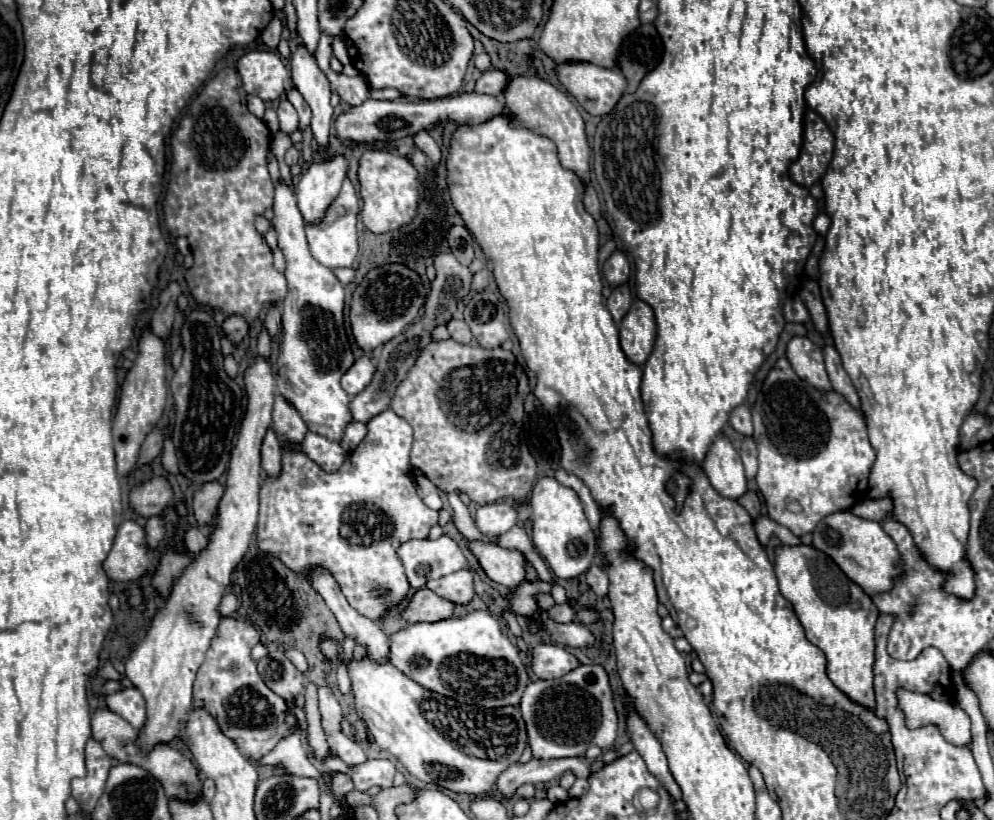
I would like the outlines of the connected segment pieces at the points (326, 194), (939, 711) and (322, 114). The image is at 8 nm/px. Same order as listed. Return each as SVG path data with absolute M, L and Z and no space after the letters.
M338 153L324 161L316 161L308 167L308 171L300 177L296 197L298 207L304 215L304 221L318 223L328 209L328 205L336 199L342 181L348 173L348 159Z
M898 691L898 699L910 729L920 725L938 725L946 741L954 745L970 745L970 719L958 703L936 701L912 691Z
M298 45L292 51L290 65L292 65L294 85L312 109L312 125L310 125L312 133L320 145L328 145L330 127L334 123L332 105L330 105L330 95L332 95L330 81L326 73L318 69L314 55L304 45Z

